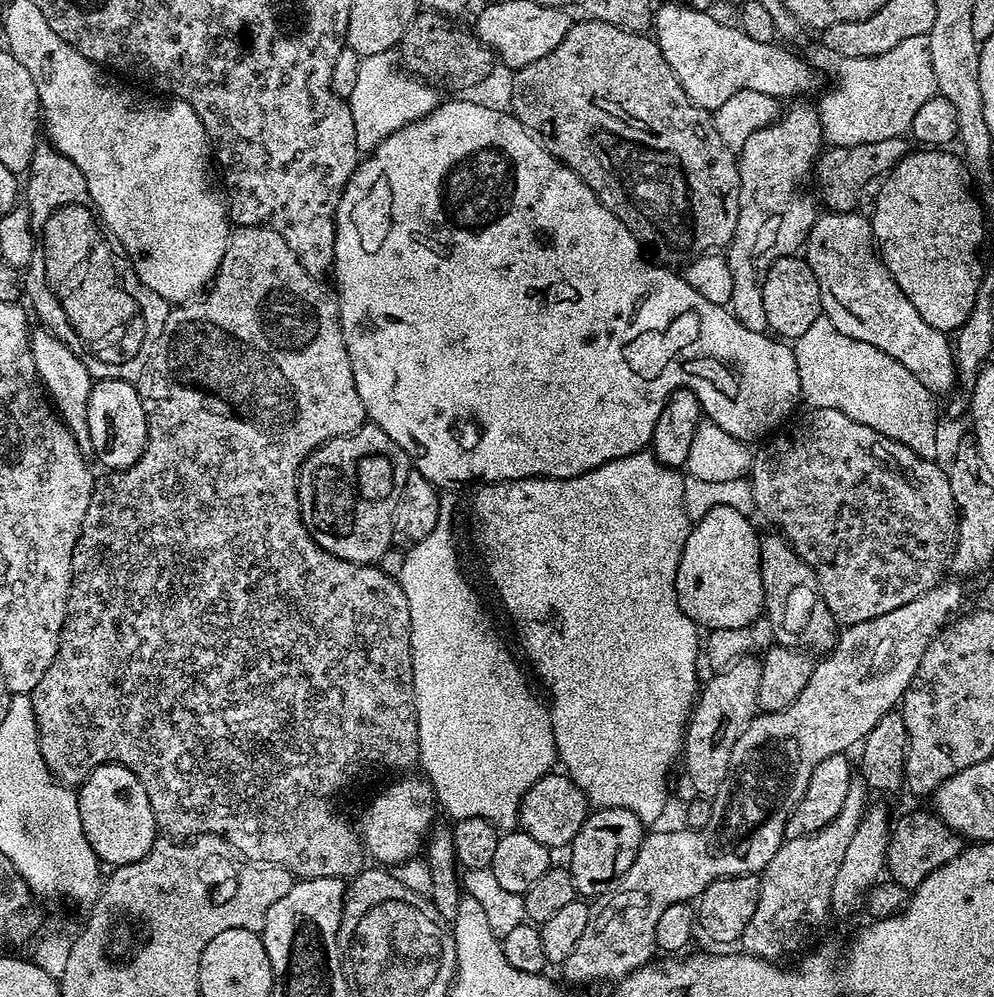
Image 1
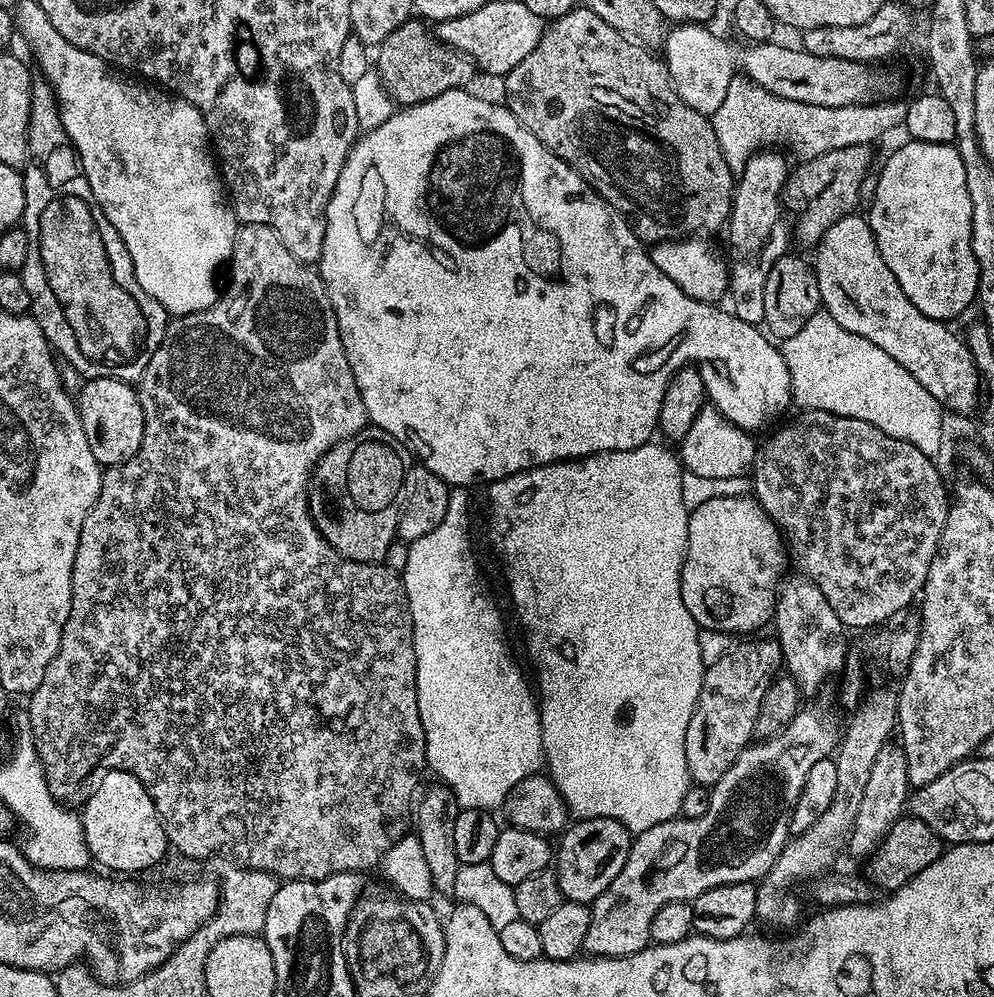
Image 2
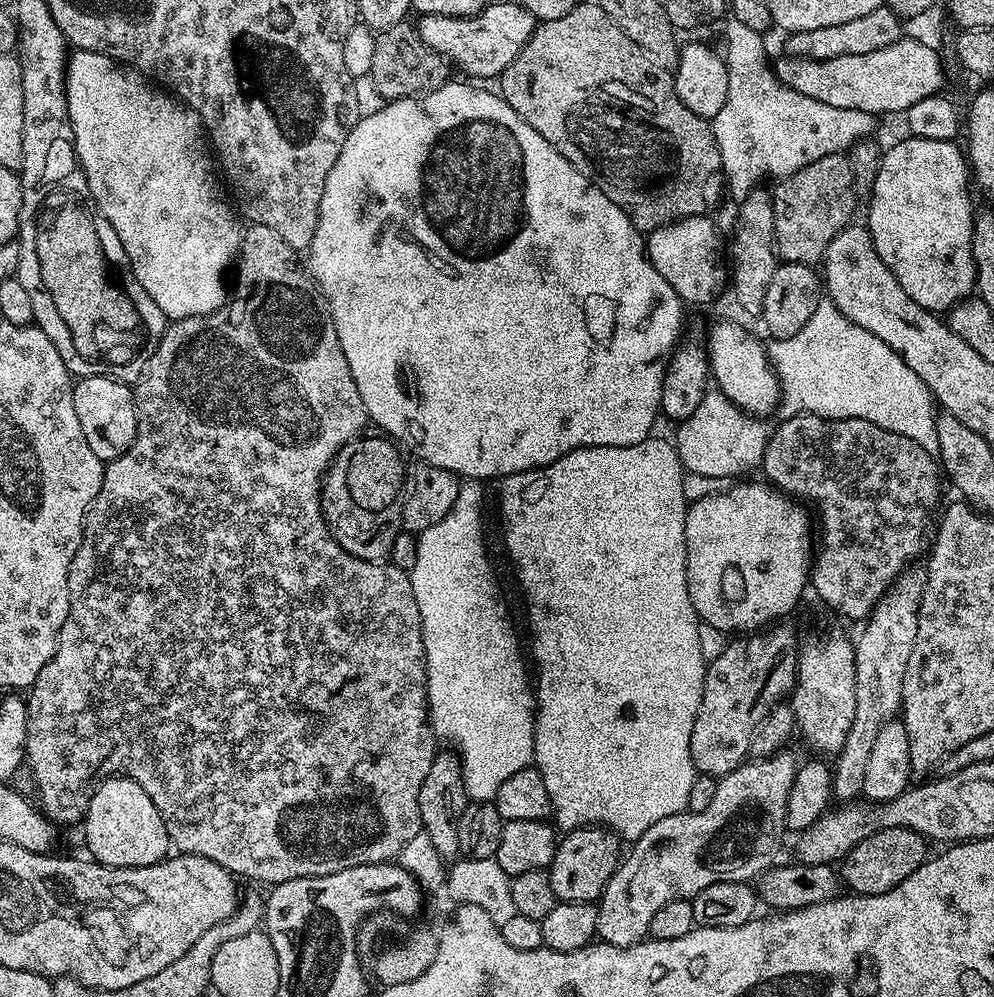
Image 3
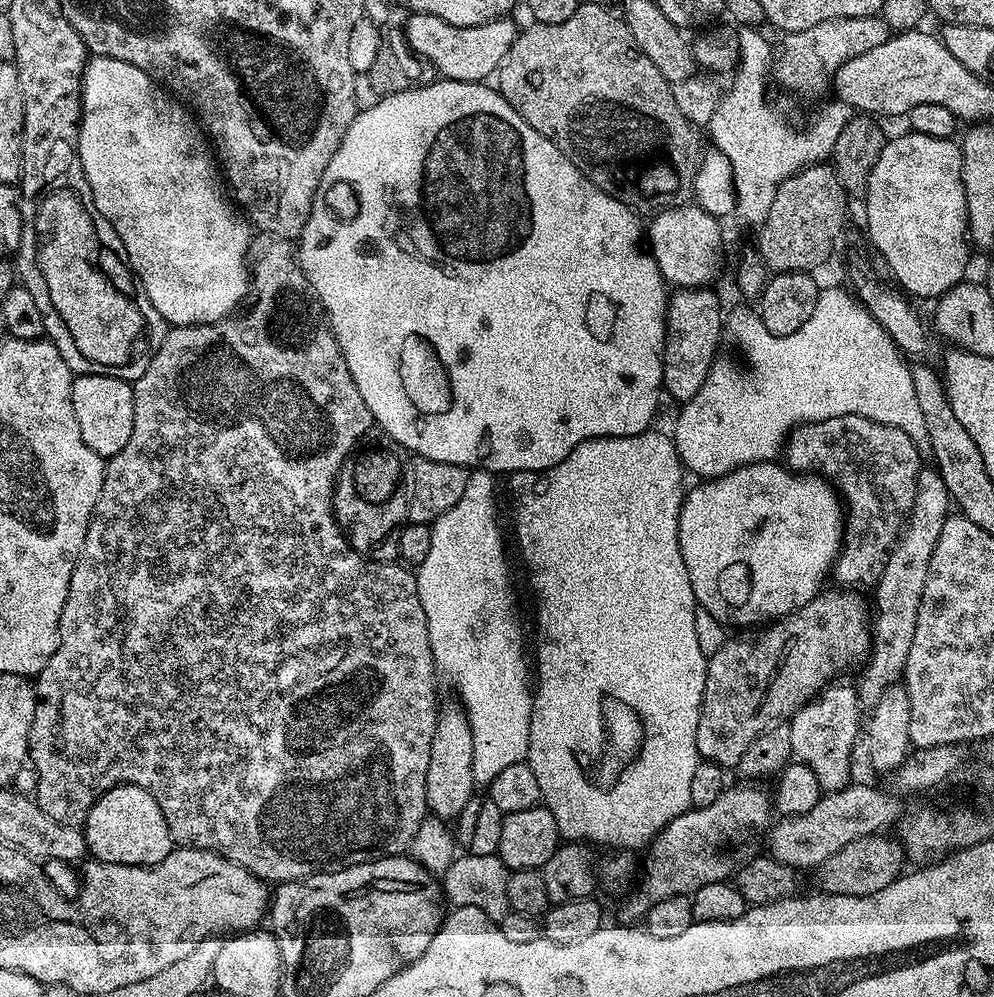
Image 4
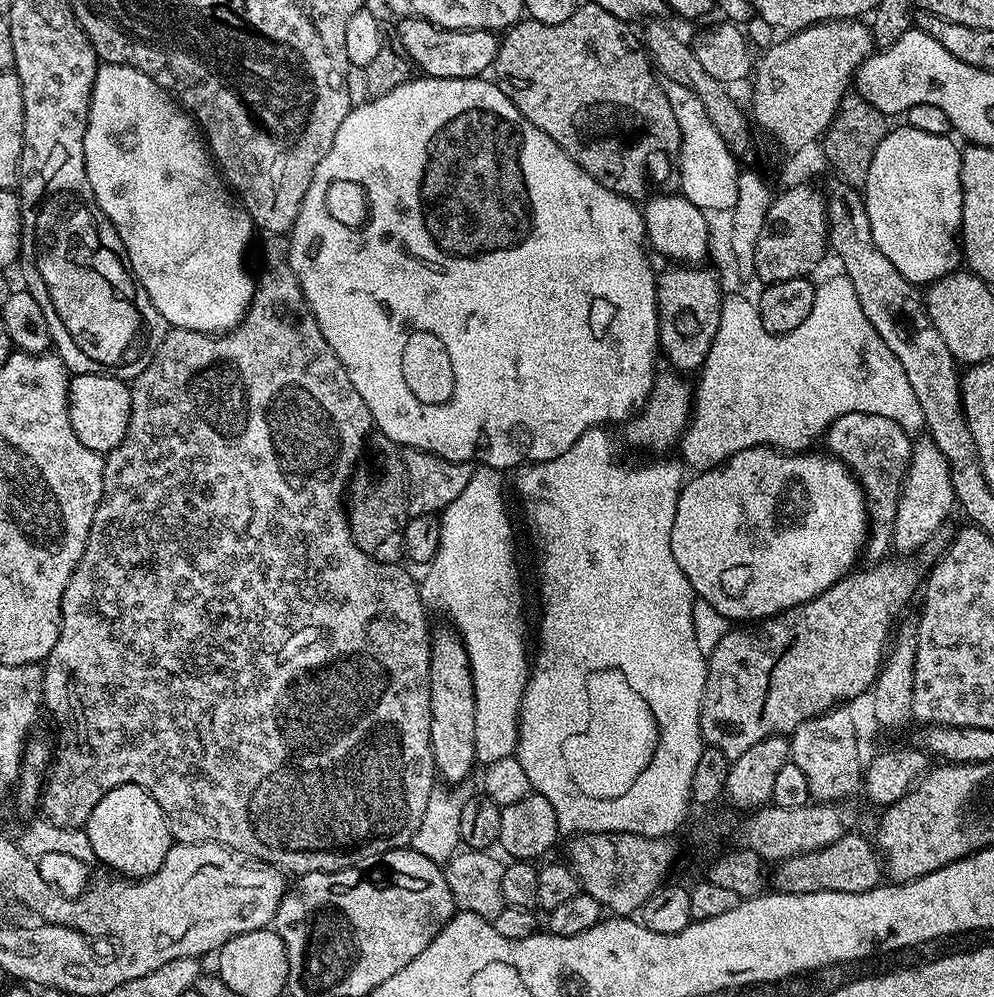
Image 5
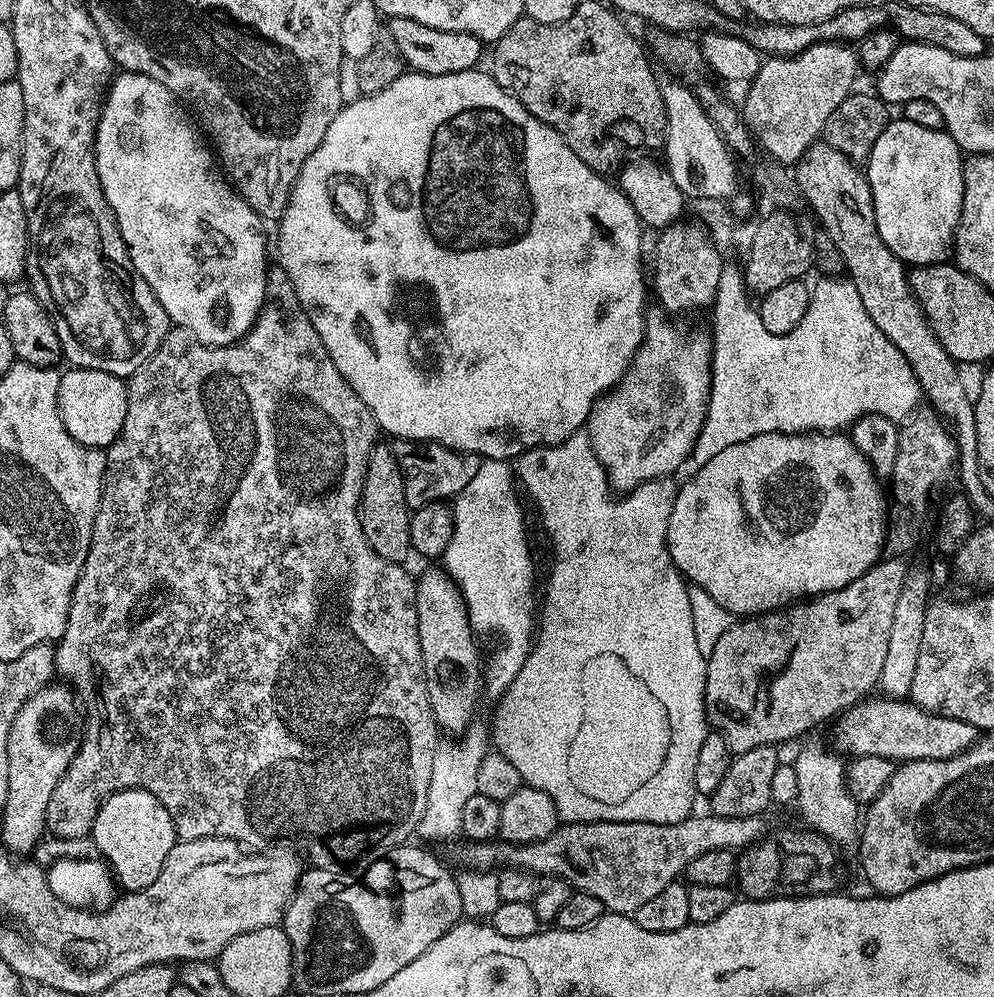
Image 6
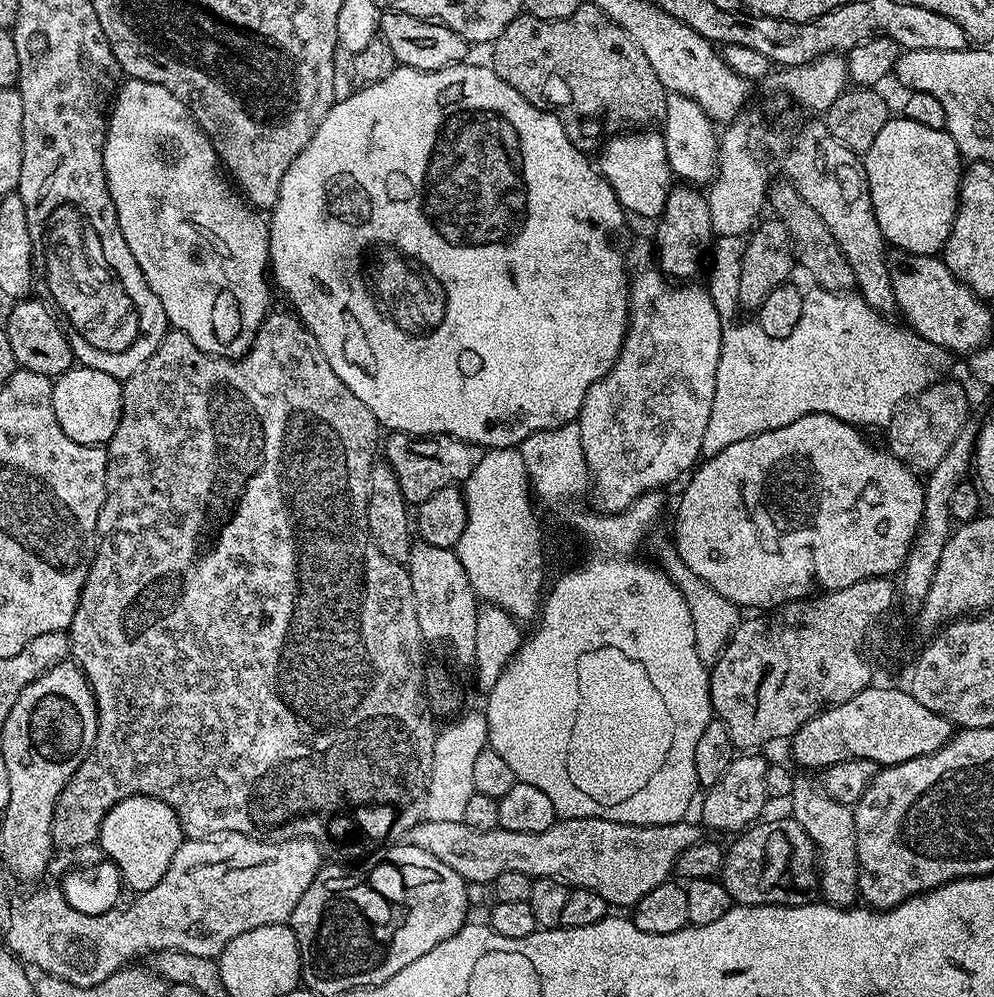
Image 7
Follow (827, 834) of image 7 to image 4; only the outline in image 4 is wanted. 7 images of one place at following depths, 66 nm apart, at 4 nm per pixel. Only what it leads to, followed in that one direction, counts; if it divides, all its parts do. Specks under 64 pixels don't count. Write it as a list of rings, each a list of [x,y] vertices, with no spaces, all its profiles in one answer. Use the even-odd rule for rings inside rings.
[[[833,682],[820,691],[819,696],[808,700],[799,710],[790,717],[790,742],[792,743],[792,755],[801,764],[808,764],[810,770],[814,770],[821,789],[824,792],[837,792],[839,788],[847,788],[852,776],[852,751],[856,748],[856,739],[862,736],[862,705],[857,689],[848,684]]]

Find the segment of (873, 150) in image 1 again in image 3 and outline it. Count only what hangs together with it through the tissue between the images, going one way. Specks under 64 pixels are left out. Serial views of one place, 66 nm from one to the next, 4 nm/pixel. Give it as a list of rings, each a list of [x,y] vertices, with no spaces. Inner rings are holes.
[[[835,152],[810,166],[802,166],[794,174],[783,177],[770,192],[774,214],[776,255],[789,264],[819,265],[830,242],[843,228],[853,223],[858,206],[854,170],[847,155]]]

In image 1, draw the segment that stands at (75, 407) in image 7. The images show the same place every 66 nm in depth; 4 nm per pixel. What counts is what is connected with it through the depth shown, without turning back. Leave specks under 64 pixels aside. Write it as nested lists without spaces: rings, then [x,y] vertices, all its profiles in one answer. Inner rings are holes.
[[[96,380],[93,383],[92,390],[90,392],[90,402],[88,403],[88,433],[91,440],[91,451],[96,451],[96,456],[105,464],[105,469],[108,470],[123,470],[134,466],[134,462],[138,462],[138,458],[142,458],[142,454],[146,450],[148,445],[148,411],[142,406],[142,398],[140,397],[139,387],[133,381],[130,380]]]

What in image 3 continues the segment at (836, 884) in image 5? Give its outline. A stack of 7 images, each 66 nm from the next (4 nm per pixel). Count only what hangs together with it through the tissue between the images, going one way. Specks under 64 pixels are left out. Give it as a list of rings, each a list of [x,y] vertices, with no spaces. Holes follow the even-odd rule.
[[[880,828],[848,851],[838,868],[841,881],[857,896],[886,894],[886,890],[894,890],[898,882],[910,878],[929,859],[928,847],[929,841],[909,828]]]

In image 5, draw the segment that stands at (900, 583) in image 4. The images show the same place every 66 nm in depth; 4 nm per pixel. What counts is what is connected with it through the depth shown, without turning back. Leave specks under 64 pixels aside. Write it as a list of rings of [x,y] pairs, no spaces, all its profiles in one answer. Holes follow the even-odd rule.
[[[929,438],[916,440],[912,446],[912,457],[910,458],[910,466],[904,475],[904,484],[900,487],[900,497],[898,498],[898,510],[894,518],[894,526],[892,527],[892,543],[893,549],[897,548],[897,553],[915,554],[920,551],[921,546],[934,534],[934,530],[938,530],[949,519],[948,516],[954,512],[956,504],[956,495],[954,494],[954,486],[950,482],[950,466],[946,462],[946,458],[942,458],[942,450],[938,450],[938,446]]]

